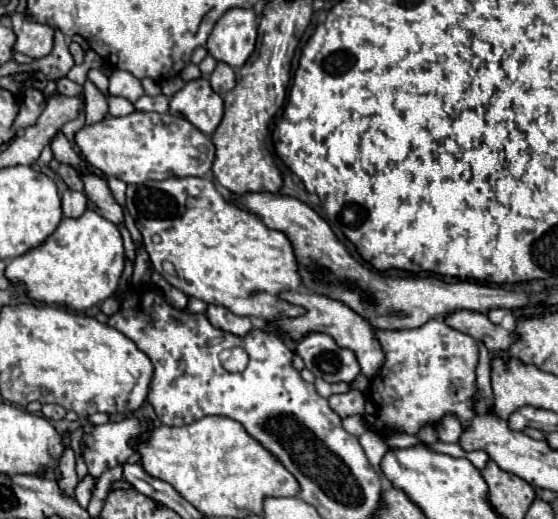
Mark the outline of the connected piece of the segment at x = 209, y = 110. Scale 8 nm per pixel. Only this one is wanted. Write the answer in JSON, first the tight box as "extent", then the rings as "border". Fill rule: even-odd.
{"extent":[170,77,224,135],"border":[[[198,77],[174,93],[170,99],[170,113],[184,115],[192,125],[210,135],[222,121],[224,101],[218,93],[214,93],[208,79]]]}

